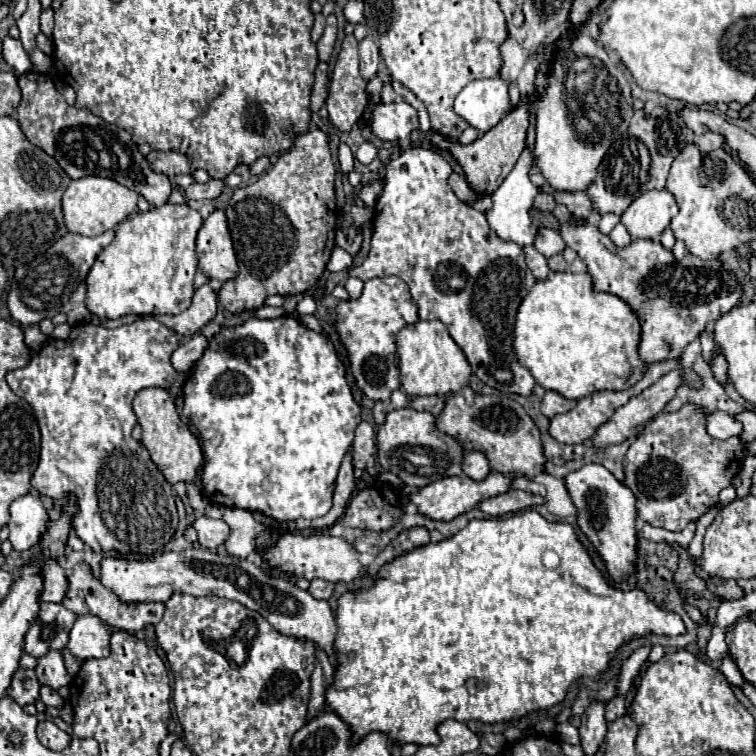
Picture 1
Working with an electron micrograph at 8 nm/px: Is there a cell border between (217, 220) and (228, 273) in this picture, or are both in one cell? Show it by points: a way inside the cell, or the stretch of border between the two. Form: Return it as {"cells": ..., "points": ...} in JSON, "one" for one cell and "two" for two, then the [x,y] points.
{"cells":"one","points":[[218,272]]}

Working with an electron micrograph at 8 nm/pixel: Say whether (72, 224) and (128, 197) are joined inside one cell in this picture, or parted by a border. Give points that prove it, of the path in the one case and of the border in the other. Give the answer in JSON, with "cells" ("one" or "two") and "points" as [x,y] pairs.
{"cells":"one","points":[[100,214]]}

